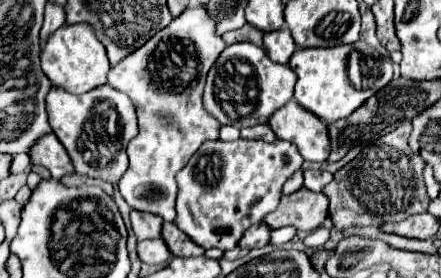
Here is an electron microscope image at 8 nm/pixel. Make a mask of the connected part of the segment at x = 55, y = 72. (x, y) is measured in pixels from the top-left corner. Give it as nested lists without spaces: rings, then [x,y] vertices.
[[[86,22],[58,28],[42,50],[42,70],[54,86],[64,88],[70,94],[84,94],[106,82],[110,62],[104,44],[96,38],[94,28]]]

